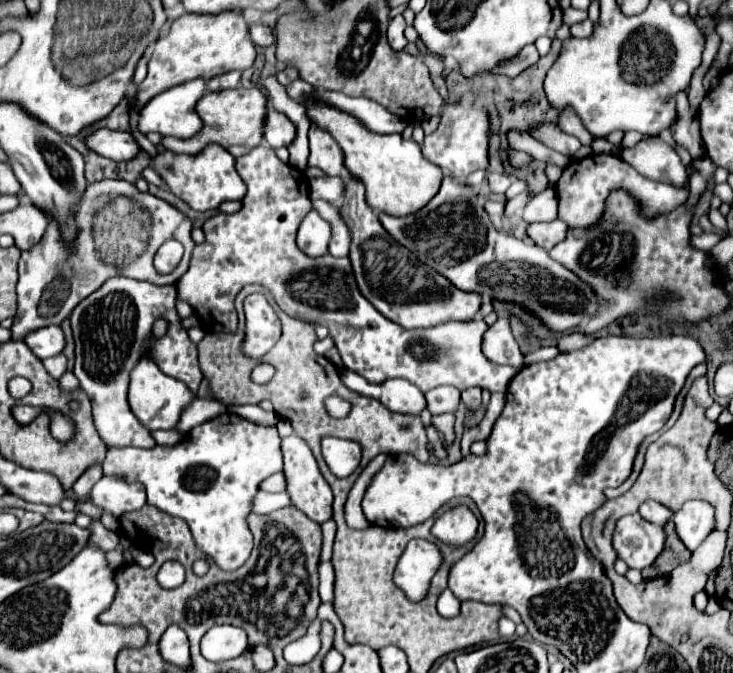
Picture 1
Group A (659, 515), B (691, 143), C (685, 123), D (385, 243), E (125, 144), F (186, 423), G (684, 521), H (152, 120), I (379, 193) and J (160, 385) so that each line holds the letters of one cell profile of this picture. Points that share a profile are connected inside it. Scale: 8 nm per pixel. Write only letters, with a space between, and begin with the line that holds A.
A
B C
D
E
F
G
H
I
J

